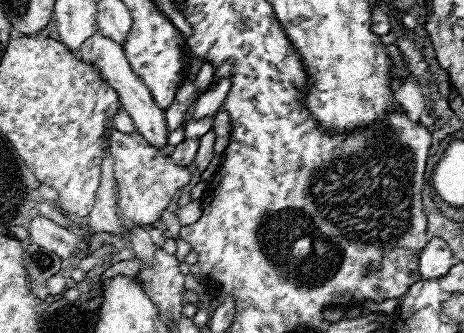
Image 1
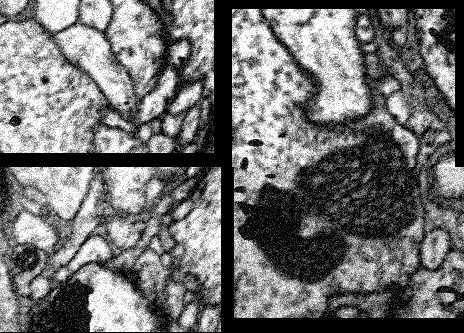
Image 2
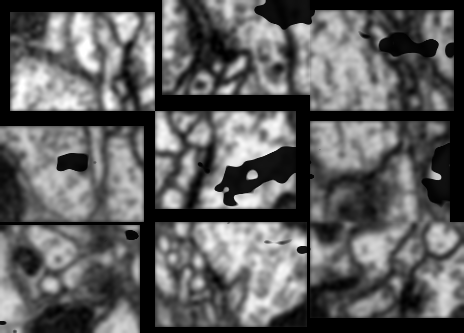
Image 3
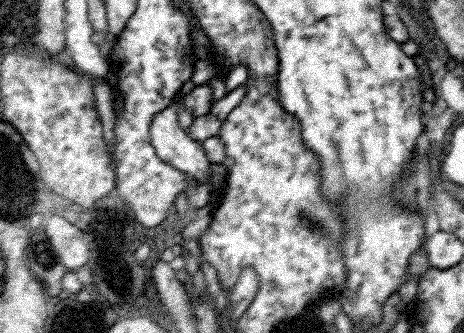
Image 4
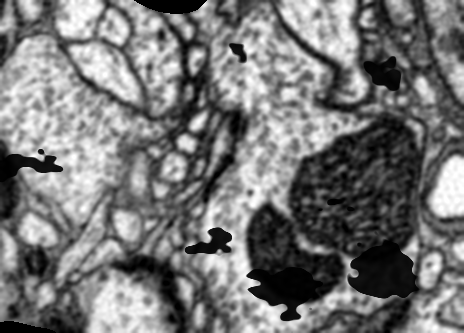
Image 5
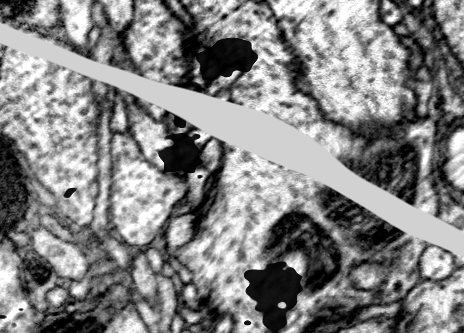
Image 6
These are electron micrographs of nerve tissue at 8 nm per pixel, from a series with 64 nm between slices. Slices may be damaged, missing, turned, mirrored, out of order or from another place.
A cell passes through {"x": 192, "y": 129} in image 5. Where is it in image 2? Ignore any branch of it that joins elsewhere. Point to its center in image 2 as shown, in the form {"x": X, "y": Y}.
{"x": 187, "y": 97}

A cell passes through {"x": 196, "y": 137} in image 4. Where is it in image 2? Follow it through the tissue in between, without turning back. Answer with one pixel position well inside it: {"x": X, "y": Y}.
{"x": 160, "y": 147}

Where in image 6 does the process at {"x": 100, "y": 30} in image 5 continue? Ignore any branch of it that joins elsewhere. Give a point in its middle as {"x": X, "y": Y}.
{"x": 118, "y": 5}

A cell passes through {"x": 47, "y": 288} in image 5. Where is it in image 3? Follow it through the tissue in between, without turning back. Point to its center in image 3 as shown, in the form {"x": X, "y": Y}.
{"x": 51, "y": 285}

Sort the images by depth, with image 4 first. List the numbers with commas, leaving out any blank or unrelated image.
4, 3, 6, 1, 2, 5

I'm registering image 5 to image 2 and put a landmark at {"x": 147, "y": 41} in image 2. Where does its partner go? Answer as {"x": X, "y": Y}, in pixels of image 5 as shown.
{"x": 166, "y": 55}

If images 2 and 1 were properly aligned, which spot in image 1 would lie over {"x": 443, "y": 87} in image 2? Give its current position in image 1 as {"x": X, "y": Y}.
{"x": 453, "y": 79}

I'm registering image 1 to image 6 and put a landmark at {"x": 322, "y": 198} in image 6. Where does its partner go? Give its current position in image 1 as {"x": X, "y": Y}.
{"x": 325, "y": 192}

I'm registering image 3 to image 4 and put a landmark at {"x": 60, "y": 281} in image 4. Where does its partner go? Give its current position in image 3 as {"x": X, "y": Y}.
{"x": 44, "y": 283}

